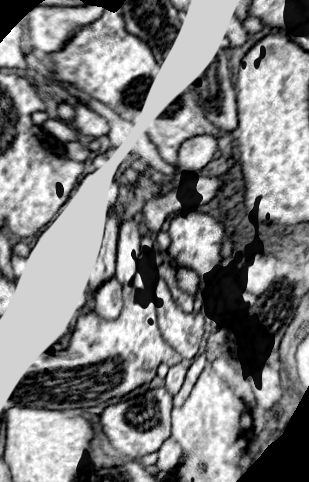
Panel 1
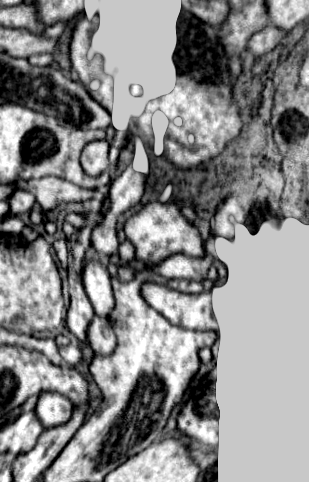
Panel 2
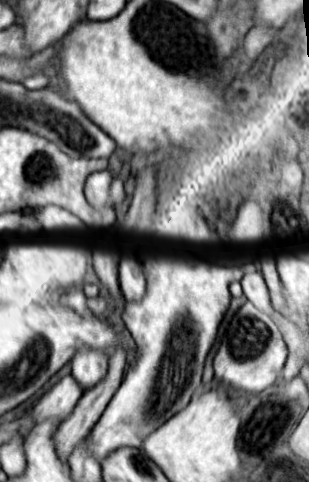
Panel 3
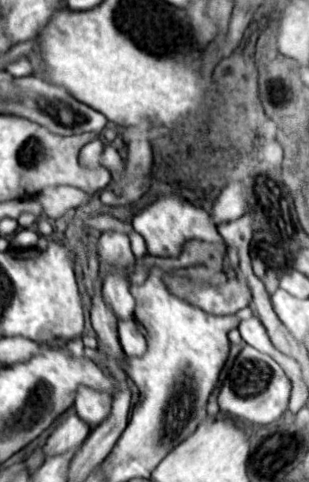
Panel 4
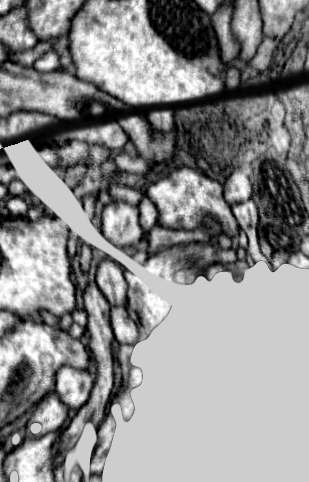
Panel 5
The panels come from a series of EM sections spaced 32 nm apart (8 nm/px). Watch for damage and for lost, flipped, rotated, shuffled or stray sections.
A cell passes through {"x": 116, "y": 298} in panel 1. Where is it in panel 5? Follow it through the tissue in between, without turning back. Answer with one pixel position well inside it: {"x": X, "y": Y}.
{"x": 125, "y": 329}

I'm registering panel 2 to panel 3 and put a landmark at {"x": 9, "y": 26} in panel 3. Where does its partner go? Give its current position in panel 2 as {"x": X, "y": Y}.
{"x": 16, "y": 2}

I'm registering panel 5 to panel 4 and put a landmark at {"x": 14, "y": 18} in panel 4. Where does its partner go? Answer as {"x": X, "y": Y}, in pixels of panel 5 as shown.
{"x": 47, "y": 11}

